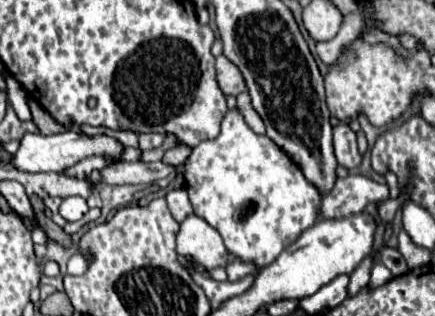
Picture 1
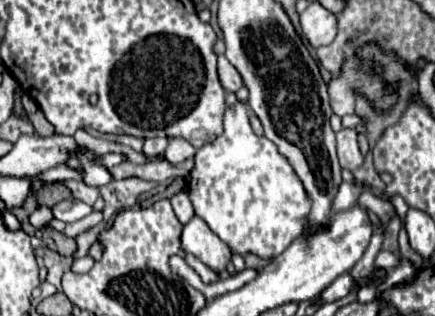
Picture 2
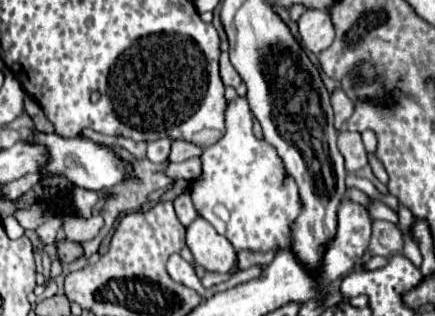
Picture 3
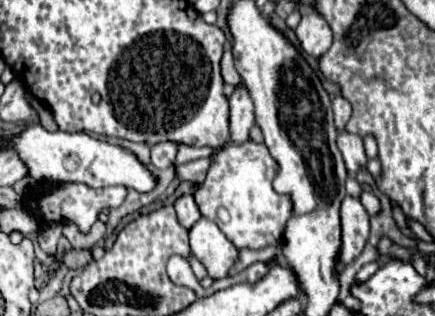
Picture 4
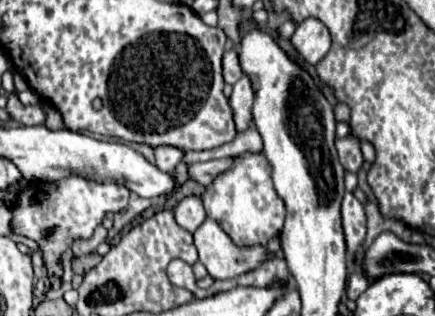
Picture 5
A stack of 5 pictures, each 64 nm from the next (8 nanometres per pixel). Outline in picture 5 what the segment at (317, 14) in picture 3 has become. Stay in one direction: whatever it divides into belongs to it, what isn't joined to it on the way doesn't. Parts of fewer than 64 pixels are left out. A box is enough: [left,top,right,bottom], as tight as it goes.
[292,18,330,64]

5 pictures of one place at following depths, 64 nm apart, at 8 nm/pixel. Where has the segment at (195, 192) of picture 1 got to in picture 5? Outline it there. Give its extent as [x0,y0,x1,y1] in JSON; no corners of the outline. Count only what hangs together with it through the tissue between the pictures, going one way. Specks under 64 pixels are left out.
[200,76,286,248]

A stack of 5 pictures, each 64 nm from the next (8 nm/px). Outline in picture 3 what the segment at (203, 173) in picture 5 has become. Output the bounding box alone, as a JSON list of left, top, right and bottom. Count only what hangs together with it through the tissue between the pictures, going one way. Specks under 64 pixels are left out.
[164,158,200,180]

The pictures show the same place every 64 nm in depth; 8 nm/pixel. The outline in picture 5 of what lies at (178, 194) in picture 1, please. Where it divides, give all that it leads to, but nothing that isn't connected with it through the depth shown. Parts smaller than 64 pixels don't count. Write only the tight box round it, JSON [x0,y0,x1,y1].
[174,196,206,232]

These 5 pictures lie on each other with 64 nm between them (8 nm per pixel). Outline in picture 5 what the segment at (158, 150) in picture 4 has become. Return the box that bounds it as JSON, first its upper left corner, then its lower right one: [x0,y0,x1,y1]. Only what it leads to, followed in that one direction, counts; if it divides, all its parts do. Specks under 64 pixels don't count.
[154,146,182,172]

